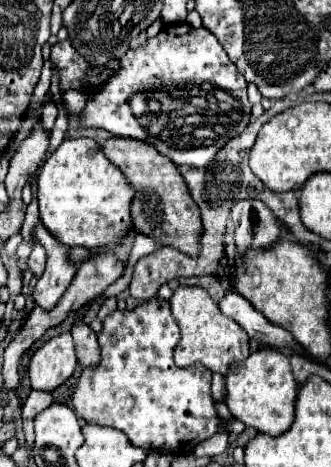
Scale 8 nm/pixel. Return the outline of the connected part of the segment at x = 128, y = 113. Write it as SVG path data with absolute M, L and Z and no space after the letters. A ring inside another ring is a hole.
M180 23L164 27L156 37L146 39L142 47L128 49L122 57L120 73L112 77L112 81L108 81L100 93L94 93L88 99L86 109L80 113L80 123L82 127L104 129L112 135L150 143L176 165L206 167L224 143L246 129L250 121L250 107L252 105L246 95L246 81L236 65L232 65L218 39L204 27L194 29L188 23ZM138 93L146 97L146 111L136 117L130 101Z

